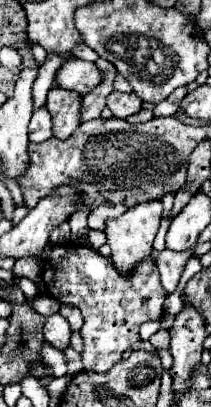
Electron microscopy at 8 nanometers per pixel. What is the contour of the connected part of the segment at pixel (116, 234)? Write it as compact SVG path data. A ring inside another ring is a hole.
M153 200L153 202L145 202L145 204L137 204L133 208L129 208L123 216L119 216L115 220L107 220L107 228L105 228L107 244L113 254L113 266L117 268L117 272L121 272L121 276L129 276L133 272L133 268L137 268L139 262L149 258L155 234L159 230L161 212L163 212L161 200Z

